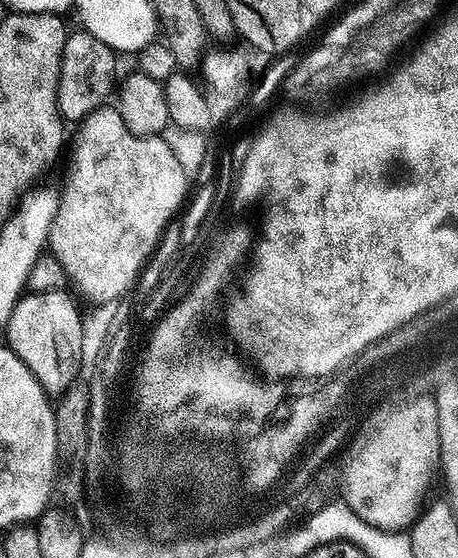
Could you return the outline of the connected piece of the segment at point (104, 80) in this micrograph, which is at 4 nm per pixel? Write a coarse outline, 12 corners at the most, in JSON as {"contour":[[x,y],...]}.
{"contour":[[77,30],[56,86],[63,121],[103,107],[116,53]]}

